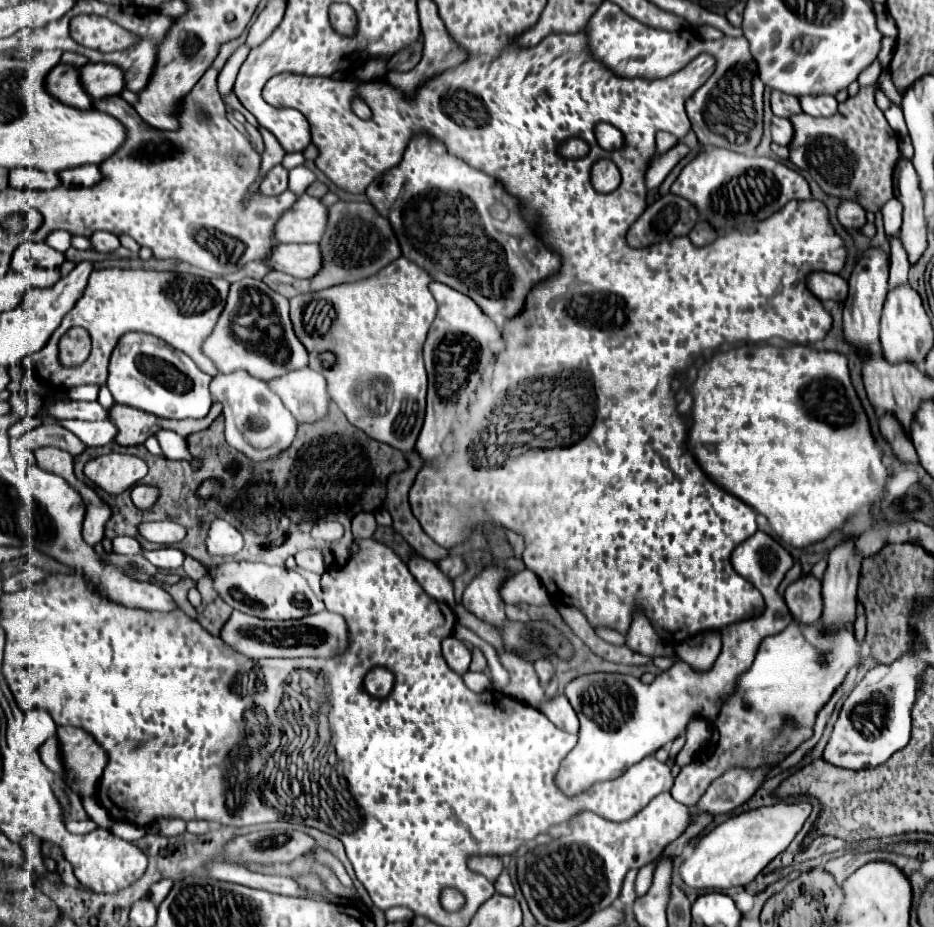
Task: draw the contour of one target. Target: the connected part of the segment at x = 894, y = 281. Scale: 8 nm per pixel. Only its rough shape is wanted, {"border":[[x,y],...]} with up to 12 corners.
{"border":[[900,238],[890,240],[892,264],[888,290],[908,280],[910,262]]}

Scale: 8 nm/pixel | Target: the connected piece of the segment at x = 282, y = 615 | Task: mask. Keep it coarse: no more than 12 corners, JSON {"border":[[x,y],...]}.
{"border":[[262,562],[208,570],[234,610],[304,618],[324,602],[294,570]]}

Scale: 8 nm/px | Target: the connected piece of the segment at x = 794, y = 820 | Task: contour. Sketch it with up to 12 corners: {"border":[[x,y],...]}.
{"border":[[810,802],[742,812],[698,838],[690,888],[750,884],[812,812]]}

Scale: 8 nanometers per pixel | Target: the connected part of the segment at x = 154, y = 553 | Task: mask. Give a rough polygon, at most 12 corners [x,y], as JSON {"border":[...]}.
{"border":[[158,548],[144,556],[162,570],[176,570],[184,562],[178,548]]}

